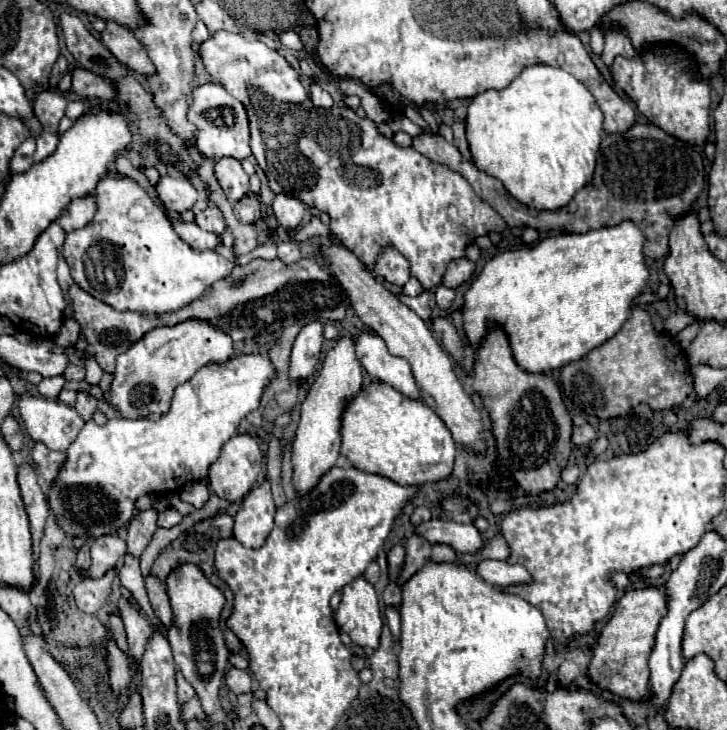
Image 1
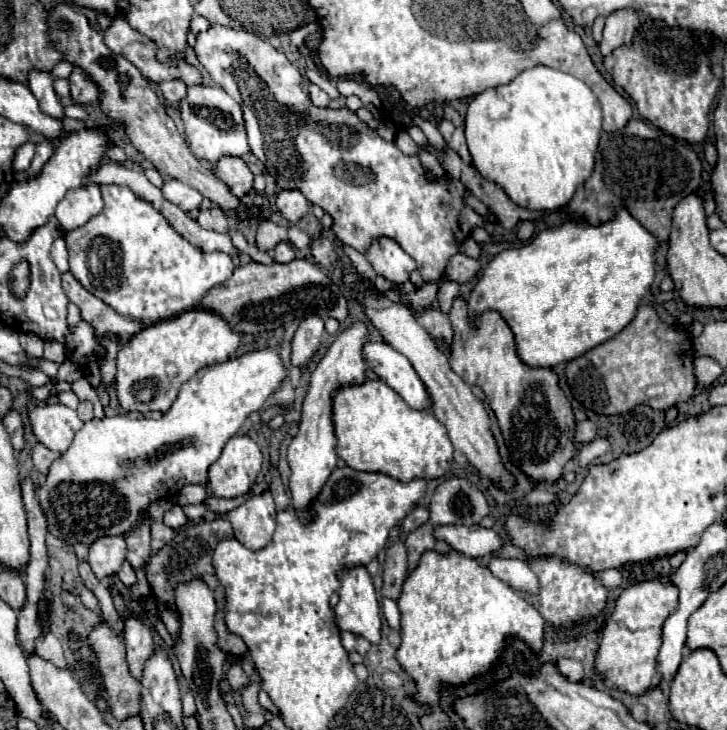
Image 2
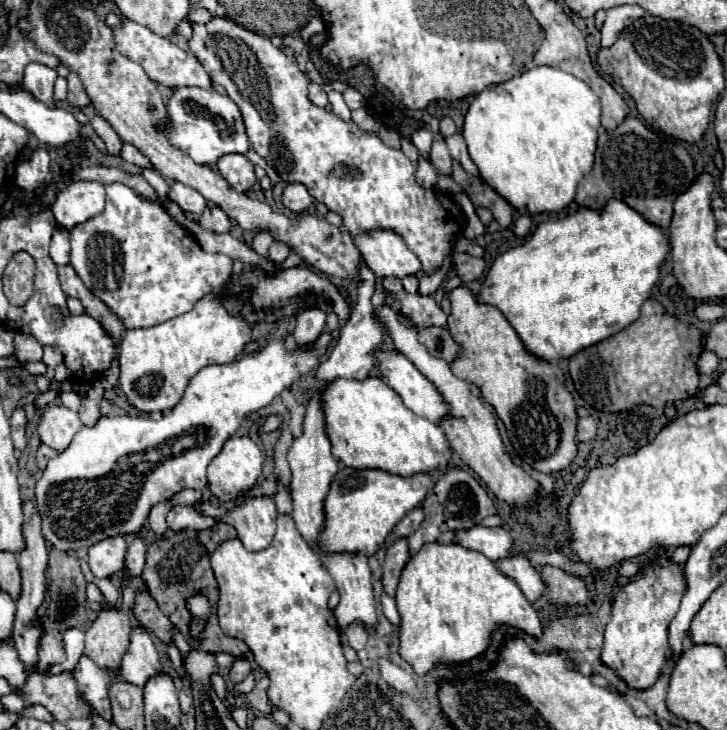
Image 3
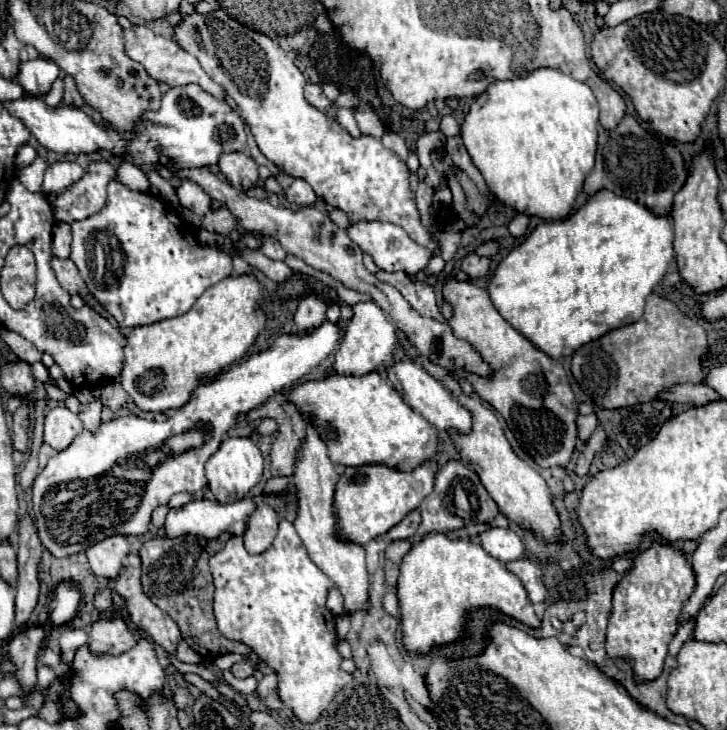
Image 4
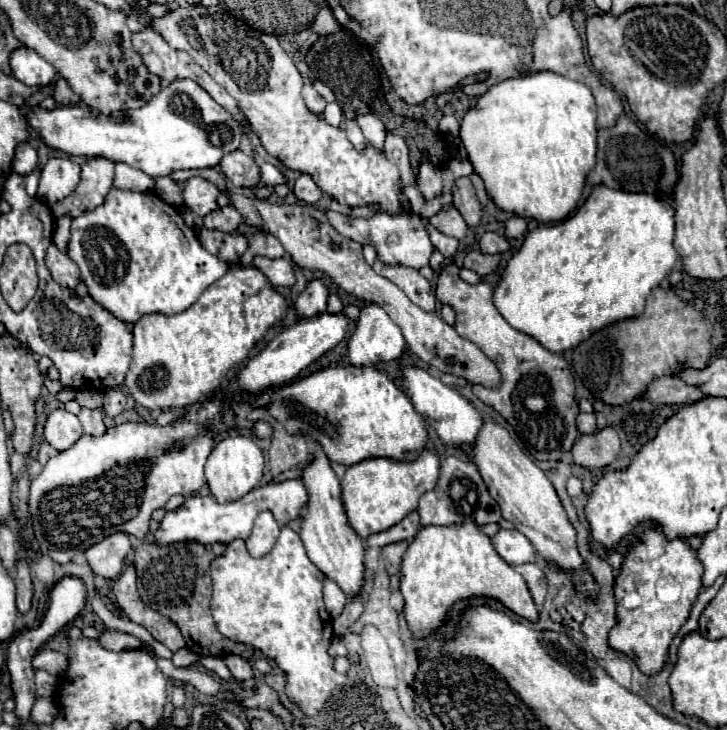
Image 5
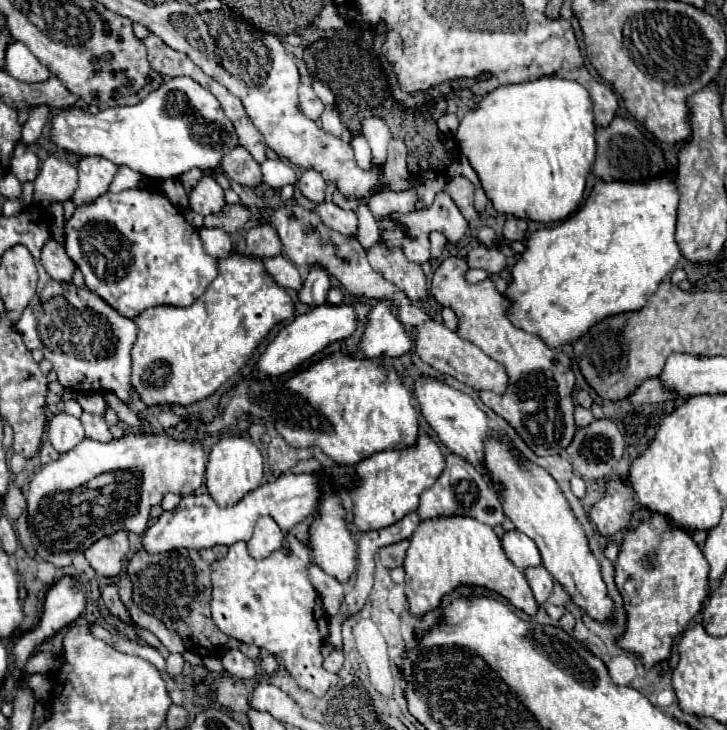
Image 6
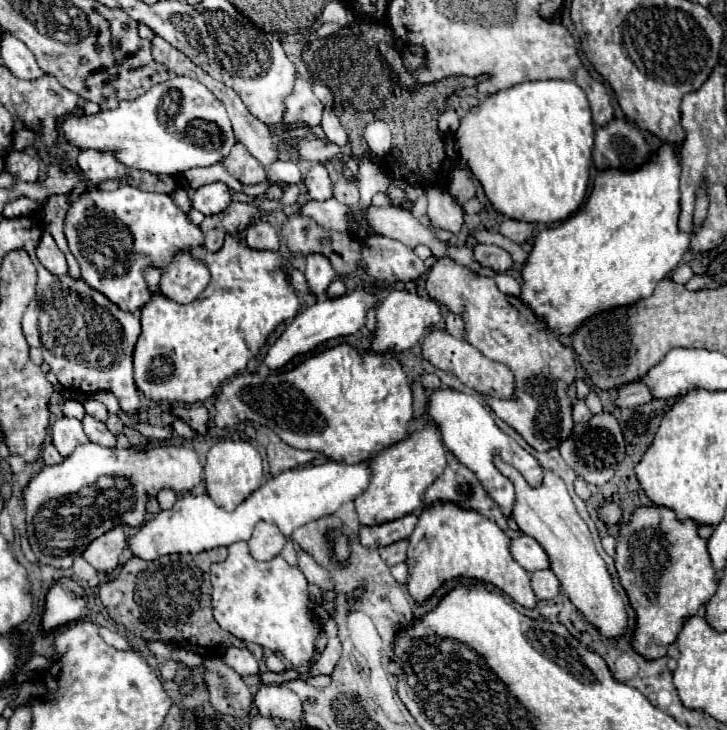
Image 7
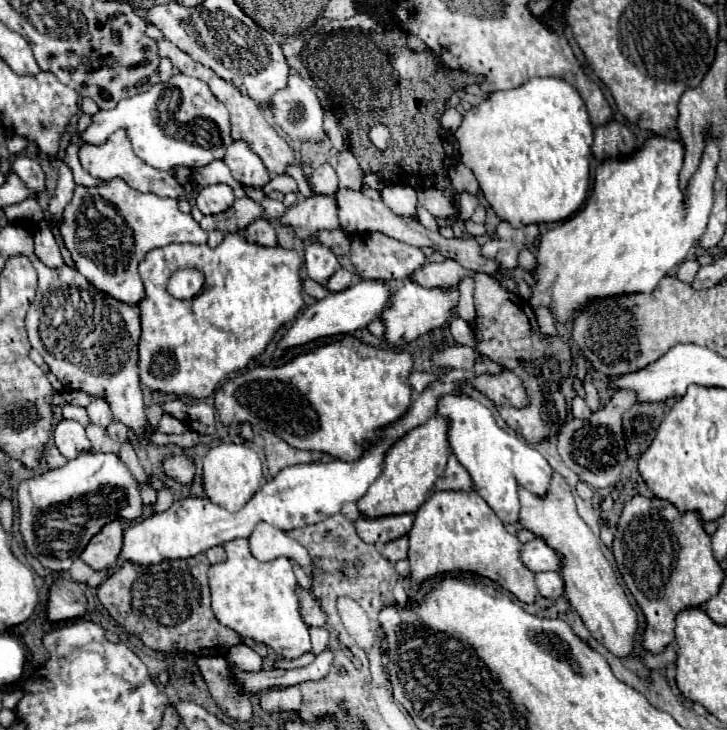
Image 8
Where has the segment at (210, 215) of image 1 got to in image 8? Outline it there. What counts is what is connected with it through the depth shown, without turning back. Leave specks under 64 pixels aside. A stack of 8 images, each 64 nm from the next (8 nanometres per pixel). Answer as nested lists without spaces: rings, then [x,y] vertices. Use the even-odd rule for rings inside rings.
[[[240,198],[232,204],[232,208],[228,208],[222,214],[216,216],[204,216],[200,220],[200,226],[204,230],[222,230],[222,232],[242,232],[252,220],[260,218],[264,214],[264,208],[250,200],[250,198]]]

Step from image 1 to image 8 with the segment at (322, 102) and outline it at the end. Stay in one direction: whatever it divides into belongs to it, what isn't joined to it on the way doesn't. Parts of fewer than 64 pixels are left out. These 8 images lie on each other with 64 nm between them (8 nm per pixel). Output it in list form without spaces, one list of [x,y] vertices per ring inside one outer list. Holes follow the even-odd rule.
[[[290,72],[286,88],[272,96],[270,110],[276,124],[296,142],[322,142],[324,112],[312,92],[312,88],[300,78],[298,72]]]

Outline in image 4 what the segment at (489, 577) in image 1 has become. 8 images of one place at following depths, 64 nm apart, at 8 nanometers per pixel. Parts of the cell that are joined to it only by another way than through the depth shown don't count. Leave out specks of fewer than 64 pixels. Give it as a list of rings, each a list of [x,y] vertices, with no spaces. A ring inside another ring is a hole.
[[[522,558],[522,560],[508,562],[506,568],[508,568],[510,572],[514,572],[514,574],[522,580],[524,588],[528,590],[530,602],[538,604],[538,602],[544,600],[544,596],[546,596],[546,586],[544,586],[542,570],[540,570],[534,562],[530,562],[528,558]]]

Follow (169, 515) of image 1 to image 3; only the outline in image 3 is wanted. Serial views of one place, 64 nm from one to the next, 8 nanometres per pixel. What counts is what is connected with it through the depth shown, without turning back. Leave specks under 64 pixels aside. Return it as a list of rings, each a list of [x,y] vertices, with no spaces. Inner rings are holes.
[[[194,504],[194,506],[174,506],[168,512],[166,522],[168,522],[170,530],[182,532],[182,530],[188,530],[188,528],[192,528],[192,530],[208,530],[208,528],[214,528],[220,520],[200,512],[198,504]]]

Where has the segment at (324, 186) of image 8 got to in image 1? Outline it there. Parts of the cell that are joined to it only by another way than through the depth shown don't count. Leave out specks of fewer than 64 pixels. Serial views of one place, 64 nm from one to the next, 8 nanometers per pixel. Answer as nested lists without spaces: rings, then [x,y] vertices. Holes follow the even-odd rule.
[[[278,194],[272,202],[272,210],[274,210],[274,216],[278,220],[278,226],[282,226],[286,230],[294,230],[304,220],[308,206],[300,198]]]

